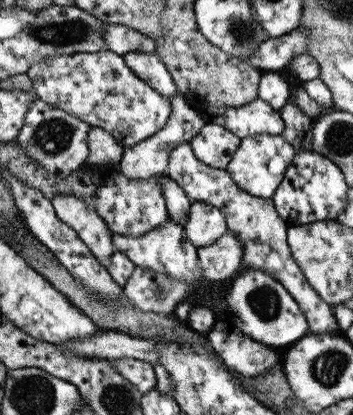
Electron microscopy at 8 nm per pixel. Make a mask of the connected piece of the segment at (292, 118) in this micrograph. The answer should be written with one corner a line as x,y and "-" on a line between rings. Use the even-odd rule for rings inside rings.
290,99
288,105
283,105
279,112
282,114
284,122
281,136
291,142
295,153
310,151
314,119
306,115
292,99

